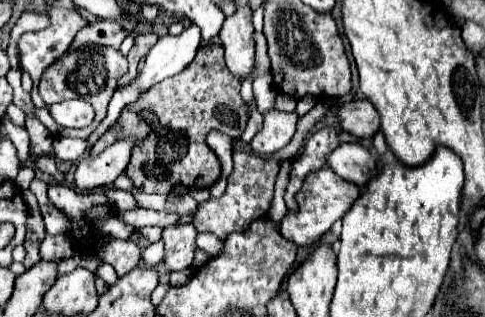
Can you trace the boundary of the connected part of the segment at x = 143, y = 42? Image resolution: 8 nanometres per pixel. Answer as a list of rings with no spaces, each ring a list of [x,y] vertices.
[[[147,33],[147,35],[137,35],[135,37],[135,45],[133,45],[133,49],[129,51],[129,55],[127,55],[127,59],[129,59],[129,71],[119,79],[119,87],[121,85],[125,85],[127,81],[133,81],[133,77],[137,75],[137,67],[139,67],[139,61],[145,57],[145,53],[155,45],[155,41],[157,41],[159,37],[157,35],[153,35],[153,33]]]

